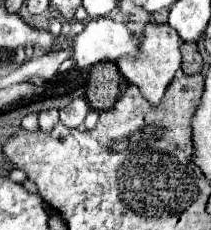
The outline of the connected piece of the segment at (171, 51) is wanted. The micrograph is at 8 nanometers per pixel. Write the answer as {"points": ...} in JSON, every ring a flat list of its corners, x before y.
{"points":[[149,24,145,28,145,34,141,38,141,46,139,46,139,56,137,58,121,58,117,60,117,68,119,72,131,82,135,84,141,94,149,100,149,104,157,106,167,90,167,86,171,84,177,68,181,66,181,52,179,52,181,40,177,36,177,32,171,26,155,26]]}

